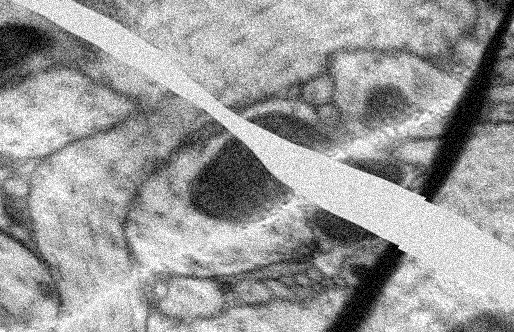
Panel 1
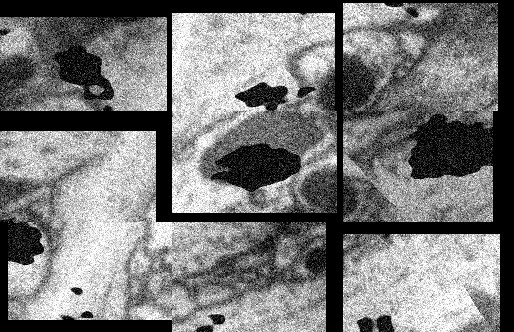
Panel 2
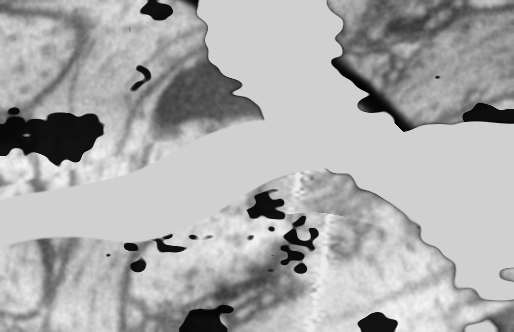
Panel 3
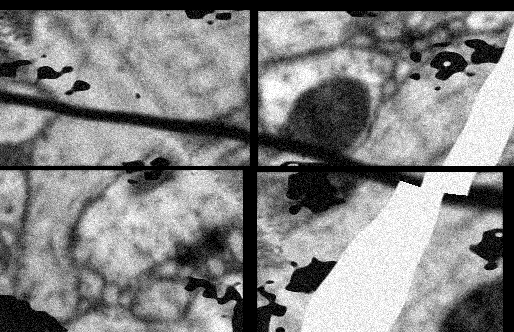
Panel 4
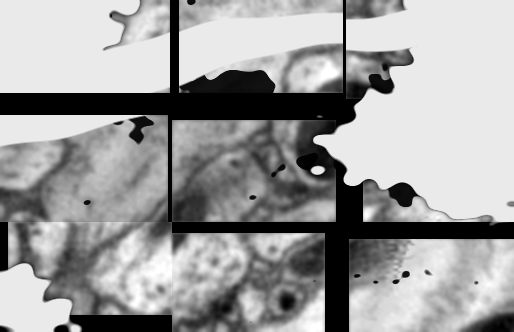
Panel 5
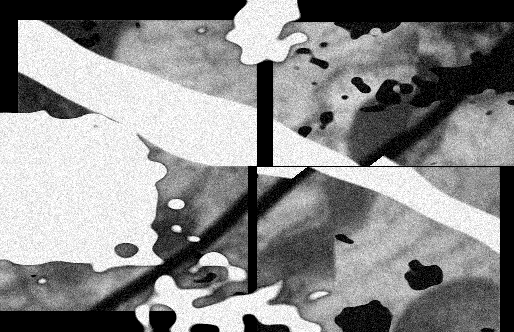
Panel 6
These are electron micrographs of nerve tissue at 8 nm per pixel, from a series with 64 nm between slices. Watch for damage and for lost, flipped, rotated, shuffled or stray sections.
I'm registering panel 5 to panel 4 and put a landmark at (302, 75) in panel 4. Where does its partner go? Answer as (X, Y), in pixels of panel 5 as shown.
(327, 69)

